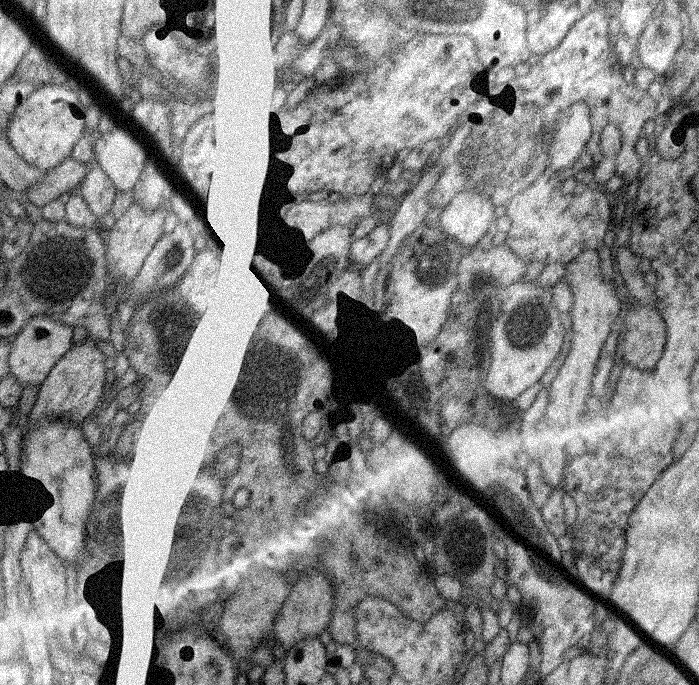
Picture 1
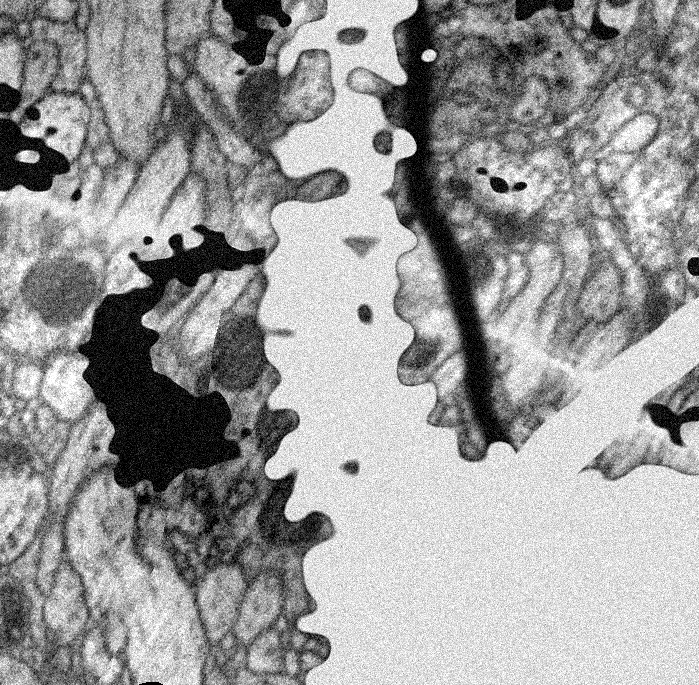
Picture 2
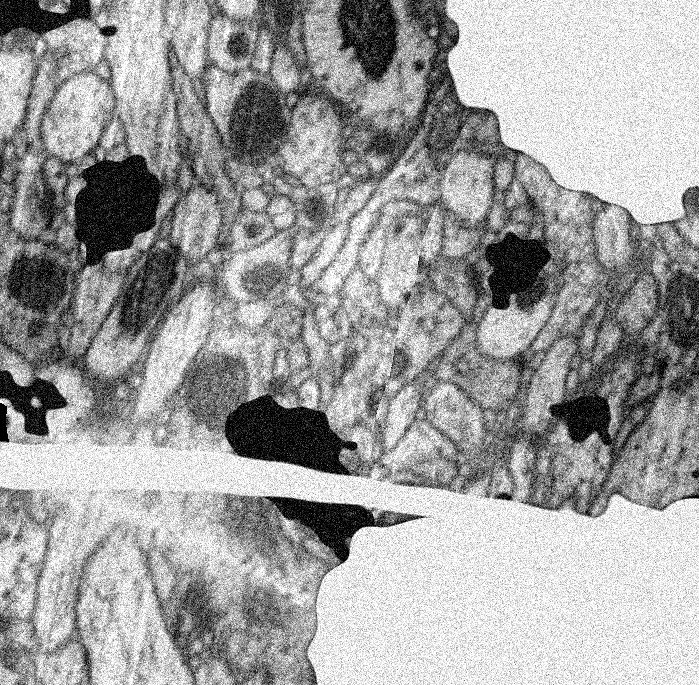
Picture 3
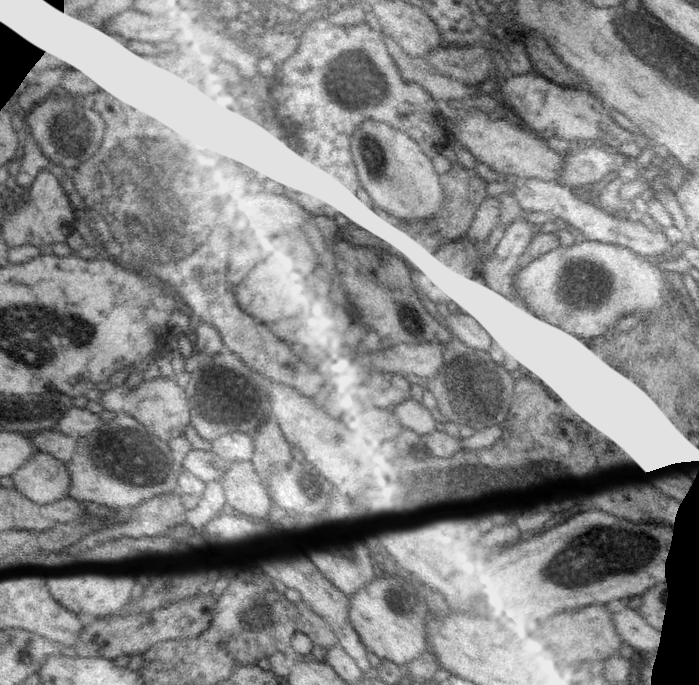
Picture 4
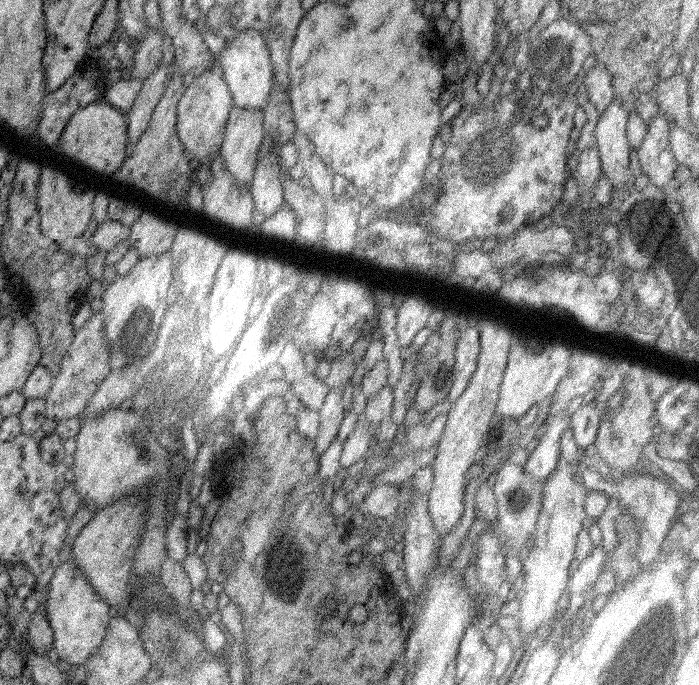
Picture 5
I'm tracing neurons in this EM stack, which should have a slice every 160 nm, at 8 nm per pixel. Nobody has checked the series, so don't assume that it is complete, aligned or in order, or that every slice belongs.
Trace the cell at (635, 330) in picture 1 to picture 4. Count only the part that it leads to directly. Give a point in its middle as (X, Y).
(412, 27)

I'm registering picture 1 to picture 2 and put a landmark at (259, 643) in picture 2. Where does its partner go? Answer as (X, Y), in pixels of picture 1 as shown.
(295, 674)

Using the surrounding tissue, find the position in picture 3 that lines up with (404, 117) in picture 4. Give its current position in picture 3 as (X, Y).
(555, 326)

